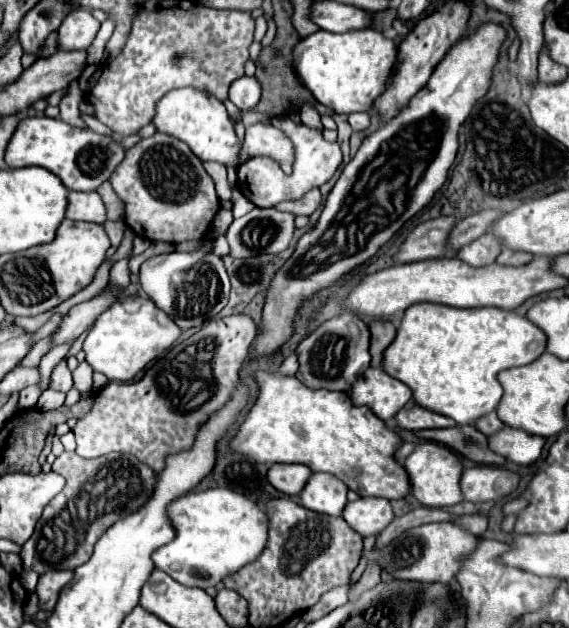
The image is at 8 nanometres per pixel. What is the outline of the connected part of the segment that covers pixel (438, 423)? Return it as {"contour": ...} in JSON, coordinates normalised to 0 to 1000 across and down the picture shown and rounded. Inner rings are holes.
{"contour":[[[719,637],[701,659],[694,662],[694,672],[701,682],[712,685],[743,685],[743,682],[793,682],[800,672],[793,666],[782,666],[779,659],[764,659],[757,653],[747,653],[743,646],[733,646],[729,637]]]}

